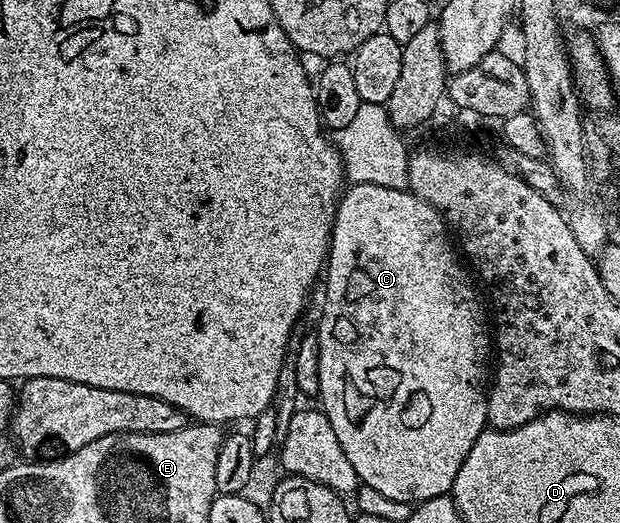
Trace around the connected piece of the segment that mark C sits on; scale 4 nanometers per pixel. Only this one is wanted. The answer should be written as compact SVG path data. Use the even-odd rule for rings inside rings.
M378 184L349 185L336 203L336 219L332 225L332 242L328 245L326 277L323 279L325 306L320 314L320 330L315 331L320 377L318 401L321 402L319 405L324 415L330 420L330 428L334 428L334 436L338 436L338 444L342 444L342 452L346 452L350 465L363 485L374 488L374 492L382 492L382 496L390 500L409 504L445 497L451 491L454 480L458 476L458 468L462 468L462 460L470 456L470 448L474 448L474 440L478 440L478 436L488 426L486 379L489 377L490 370L484 365L487 362L489 365L490 347L493 345L494 338L490 333L490 322L488 326L488 318L480 307L480 298L472 287L473 279L457 247L453 243L453 247L448 243L448 234L450 238L450 230L444 217L433 206L426 204L426 200L422 200L409 189L378 188Z

